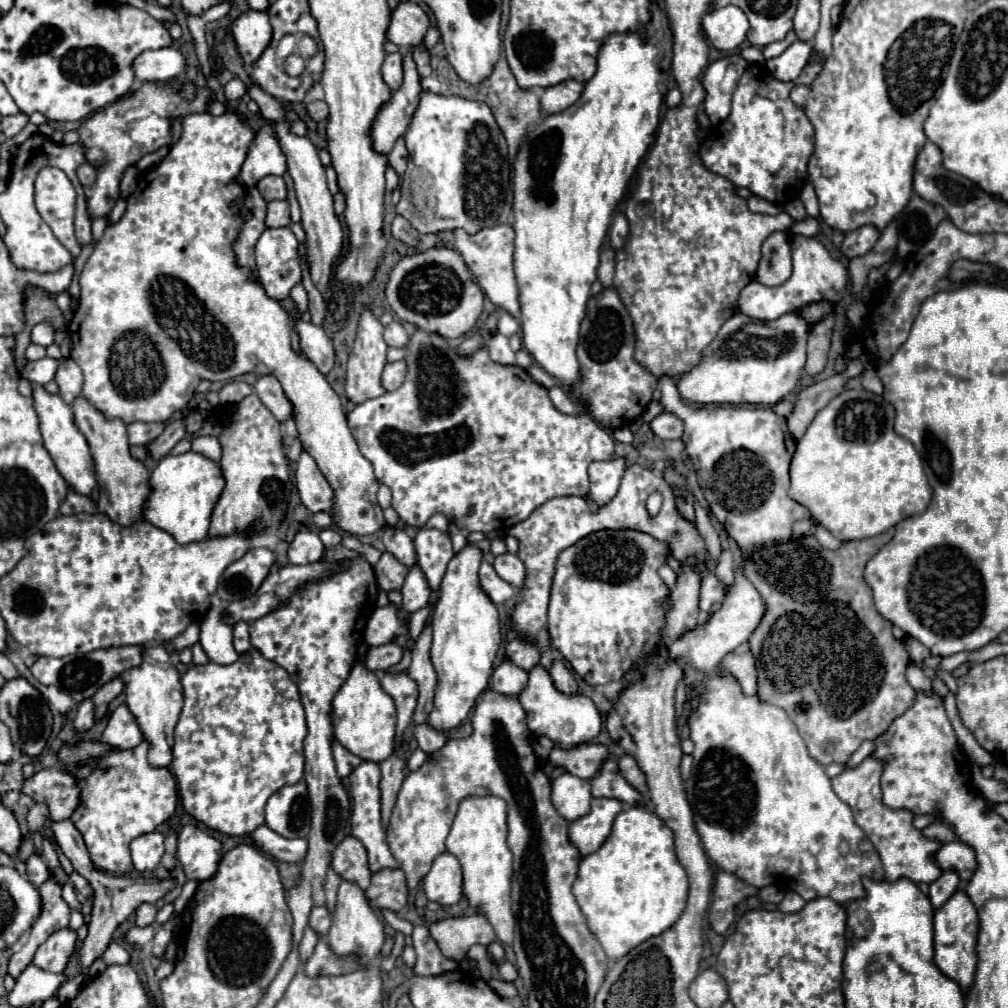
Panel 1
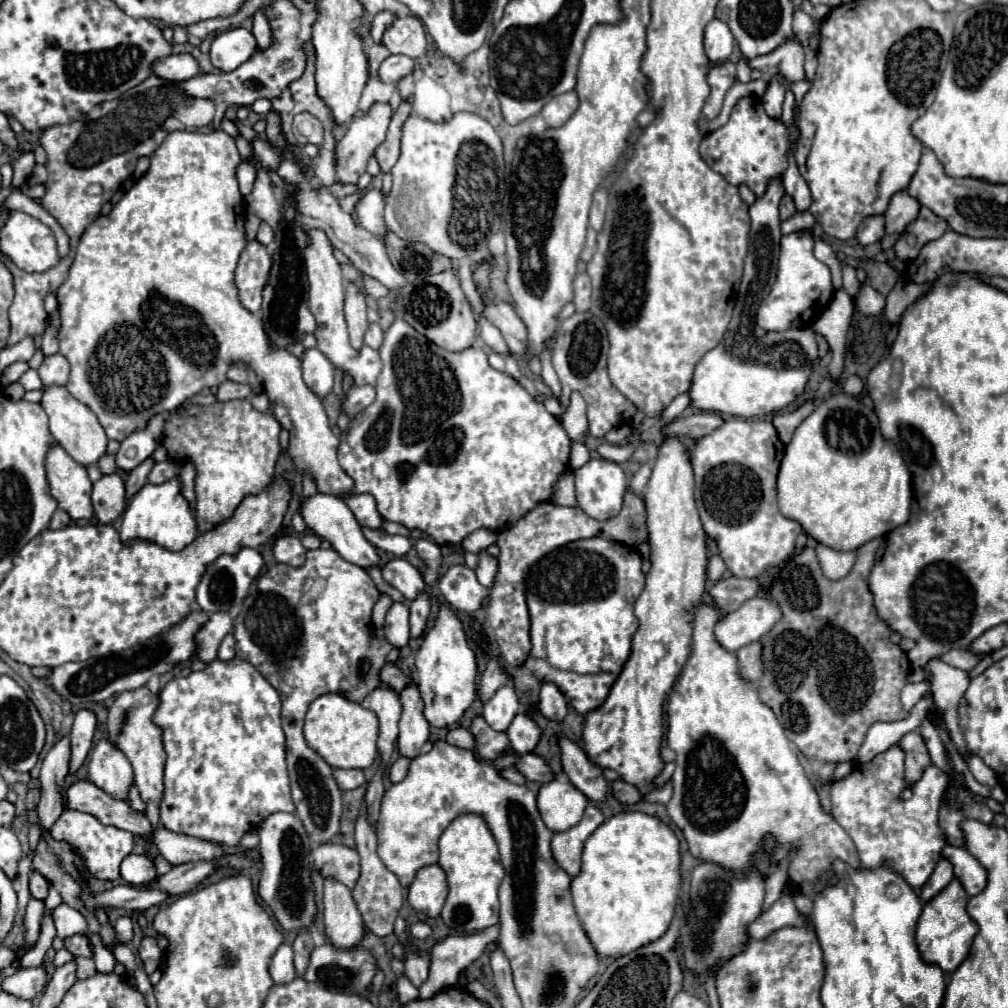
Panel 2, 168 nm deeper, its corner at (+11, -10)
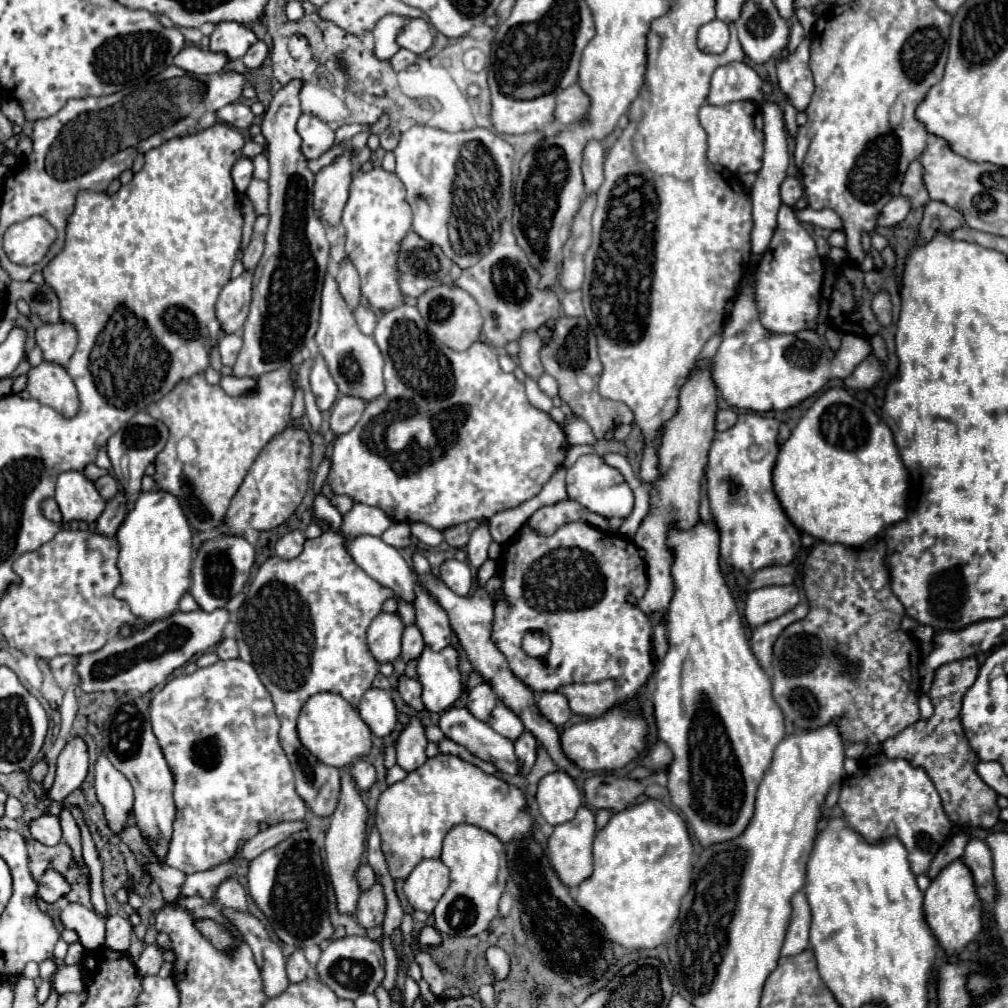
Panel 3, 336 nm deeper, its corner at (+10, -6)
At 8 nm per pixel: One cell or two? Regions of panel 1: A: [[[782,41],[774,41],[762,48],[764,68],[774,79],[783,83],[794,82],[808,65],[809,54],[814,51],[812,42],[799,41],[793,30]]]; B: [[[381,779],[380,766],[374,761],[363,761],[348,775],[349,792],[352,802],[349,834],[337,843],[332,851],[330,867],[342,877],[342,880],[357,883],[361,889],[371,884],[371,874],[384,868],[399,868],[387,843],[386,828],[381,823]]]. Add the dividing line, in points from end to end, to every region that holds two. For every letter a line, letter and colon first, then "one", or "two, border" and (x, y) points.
A: two, border (797, 40), (777, 56), (765, 60)
B: two, border (349, 833), (366, 850), (368, 864), (372, 871)

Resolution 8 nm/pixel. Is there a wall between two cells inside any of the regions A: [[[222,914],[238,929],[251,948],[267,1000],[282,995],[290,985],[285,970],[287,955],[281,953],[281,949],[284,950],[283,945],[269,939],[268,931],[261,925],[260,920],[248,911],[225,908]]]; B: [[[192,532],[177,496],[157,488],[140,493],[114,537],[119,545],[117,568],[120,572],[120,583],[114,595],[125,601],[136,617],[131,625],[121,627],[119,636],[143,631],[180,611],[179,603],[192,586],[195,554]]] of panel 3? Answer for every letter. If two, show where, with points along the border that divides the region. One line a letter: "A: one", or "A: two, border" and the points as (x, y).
A: one
B: one

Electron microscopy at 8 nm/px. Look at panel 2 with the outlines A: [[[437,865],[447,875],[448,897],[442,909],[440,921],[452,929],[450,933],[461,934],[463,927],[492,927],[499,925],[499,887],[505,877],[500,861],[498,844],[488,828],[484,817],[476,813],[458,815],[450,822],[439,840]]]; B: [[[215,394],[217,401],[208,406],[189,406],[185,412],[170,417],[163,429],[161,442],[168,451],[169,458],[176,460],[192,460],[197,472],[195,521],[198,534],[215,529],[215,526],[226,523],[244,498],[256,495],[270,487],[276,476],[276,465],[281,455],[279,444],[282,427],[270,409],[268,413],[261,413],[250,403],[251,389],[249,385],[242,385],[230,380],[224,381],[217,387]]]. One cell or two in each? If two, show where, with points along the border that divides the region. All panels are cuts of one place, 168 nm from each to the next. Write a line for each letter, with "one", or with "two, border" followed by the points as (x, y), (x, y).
A: one
B: two, border (248, 400), (242, 398), (223, 402), (216, 401)

